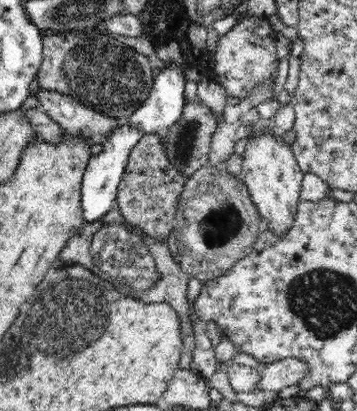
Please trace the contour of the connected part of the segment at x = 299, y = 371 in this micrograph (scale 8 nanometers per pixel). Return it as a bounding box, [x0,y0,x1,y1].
[258,359,306,392]

